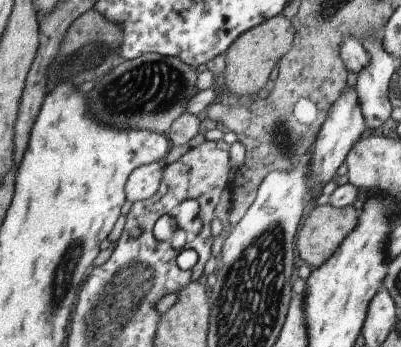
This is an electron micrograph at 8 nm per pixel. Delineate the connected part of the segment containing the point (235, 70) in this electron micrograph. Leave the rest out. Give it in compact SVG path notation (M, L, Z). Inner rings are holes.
M284 16L269 18L258 26L239 34L223 53L225 81L220 86L231 96L257 95L261 88L268 86L279 58L291 48L292 39L293 26Z

